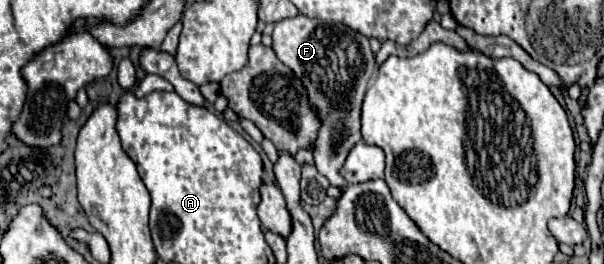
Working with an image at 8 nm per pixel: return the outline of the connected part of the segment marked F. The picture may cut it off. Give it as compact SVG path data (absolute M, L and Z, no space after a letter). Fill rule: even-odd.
M294 16L276 24L272 40L276 56L302 80L312 106L322 118L314 150L314 166L330 180L330 184L346 190L348 184L342 178L340 168L352 146L362 140L360 106L364 92L376 74L376 62L368 38L344 24L326 26L308 16Z

